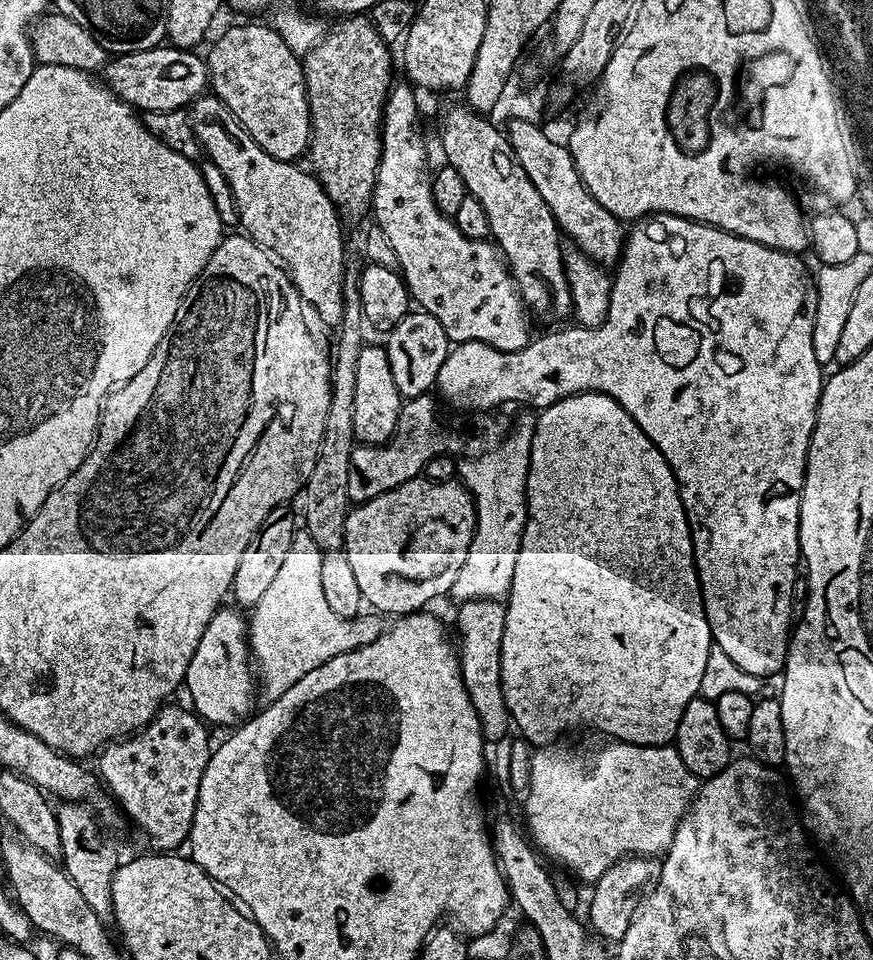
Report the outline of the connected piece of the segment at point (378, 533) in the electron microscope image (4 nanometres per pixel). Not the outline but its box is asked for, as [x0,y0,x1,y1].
[343,478,476,614]

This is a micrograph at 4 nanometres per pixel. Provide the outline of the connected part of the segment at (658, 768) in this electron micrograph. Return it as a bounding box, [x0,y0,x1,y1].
[523,742,698,886]

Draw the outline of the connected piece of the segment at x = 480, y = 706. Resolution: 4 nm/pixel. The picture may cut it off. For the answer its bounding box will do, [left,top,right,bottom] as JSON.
[456,599,512,742]

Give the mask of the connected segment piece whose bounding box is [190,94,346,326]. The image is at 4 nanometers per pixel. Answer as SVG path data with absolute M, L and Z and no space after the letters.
M205 94L199 96L197 100L193 100L190 105L192 114L192 125L194 126L194 134L198 138L203 155L207 159L214 162L214 166L218 166L218 170L222 170L222 174L226 178L226 182L230 182L230 190L234 192L234 202L236 209L240 215L239 227L254 241L259 248L263 248L265 252L271 254L283 267L286 269L288 276L292 280L292 284L296 287L297 292L300 293L300 299L309 309L312 308L320 315L320 320L324 324L332 324L332 326L339 325L342 318L342 310L344 309L344 274L346 265L344 265L344 232L340 229L342 217L337 212L336 207L330 202L330 198L326 194L326 190L321 186L320 181L316 179L311 171L305 170L303 172L296 162L289 162L287 160L279 160L270 154L266 154L266 150L262 150L262 146L258 146L258 142L254 142L254 138L250 138L250 134L246 134L246 130L234 118L231 110L223 104L223 102L216 96Z

